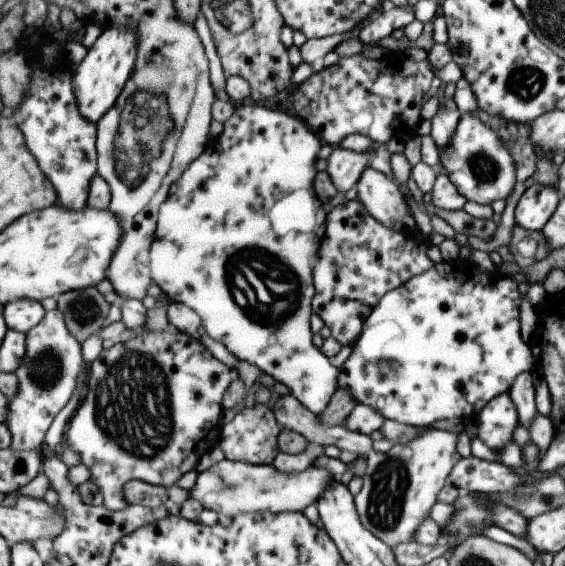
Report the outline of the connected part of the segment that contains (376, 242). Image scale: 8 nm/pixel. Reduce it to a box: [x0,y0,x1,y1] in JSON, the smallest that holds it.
[311,199,434,347]

